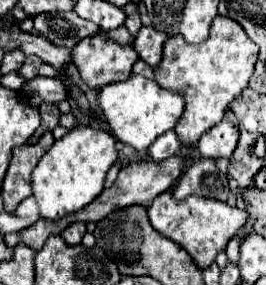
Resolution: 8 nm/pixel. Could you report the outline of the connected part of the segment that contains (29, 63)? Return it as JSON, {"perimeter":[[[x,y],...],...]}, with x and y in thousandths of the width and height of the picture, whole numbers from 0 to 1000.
{"perimeter":[[[102,196],[102,204],[94,204],[71,260],[79,260],[86,274],[102,274],[102,281],[117,281],[117,274],[132,274],[132,267],[207,267],[207,274],[222,267],[222,274],[267,309],[267,288],[252,281],[244,260],[222,260],[214,246],[192,239],[192,228],[162,218],[154,204],[132,204],[132,196]]]}

